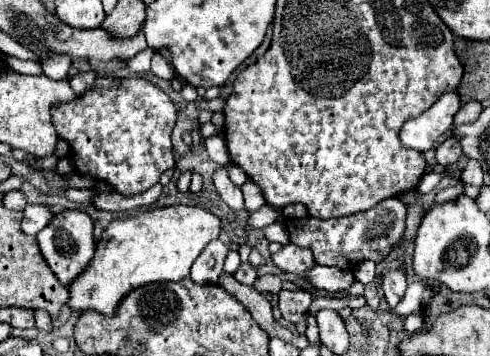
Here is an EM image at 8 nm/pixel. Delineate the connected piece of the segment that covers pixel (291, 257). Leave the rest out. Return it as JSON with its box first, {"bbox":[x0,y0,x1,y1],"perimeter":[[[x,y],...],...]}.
{"bbox":[271,244,315,278],"perimeter":[[[285,244],[277,254],[271,256],[273,262],[281,268],[287,270],[291,274],[297,274],[303,278],[303,274],[315,264],[311,250],[295,246],[295,244]]]}

